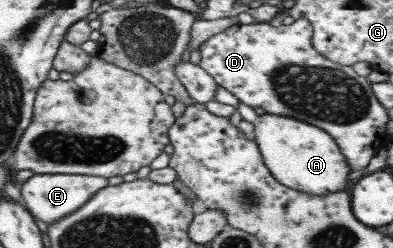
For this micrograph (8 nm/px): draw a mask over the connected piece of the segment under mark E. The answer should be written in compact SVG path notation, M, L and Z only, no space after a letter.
M35 174L20 185L20 193L23 205L31 216L51 225L55 221L75 214L99 189L107 186L107 178L94 175Z

